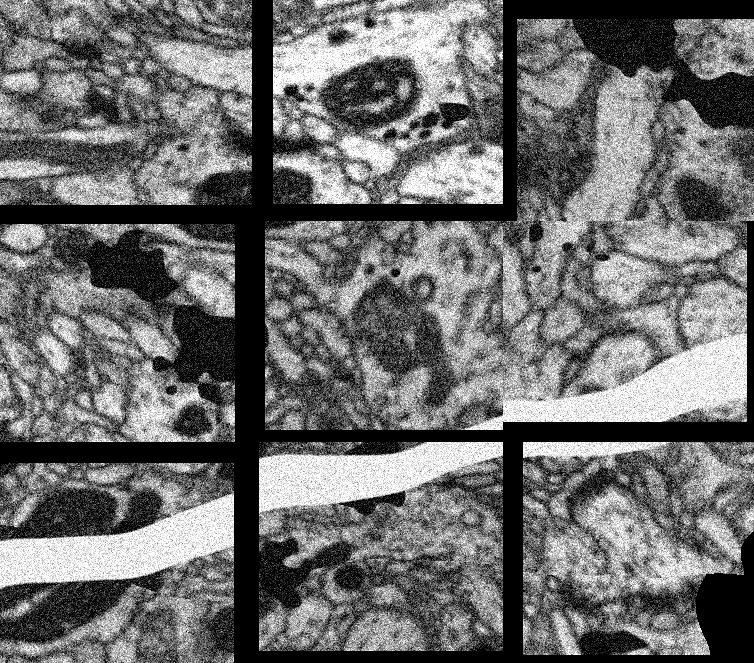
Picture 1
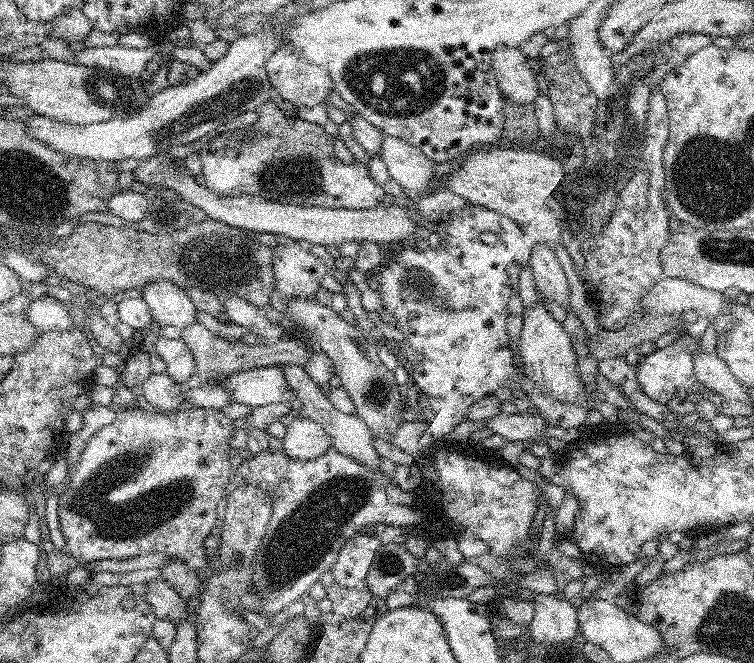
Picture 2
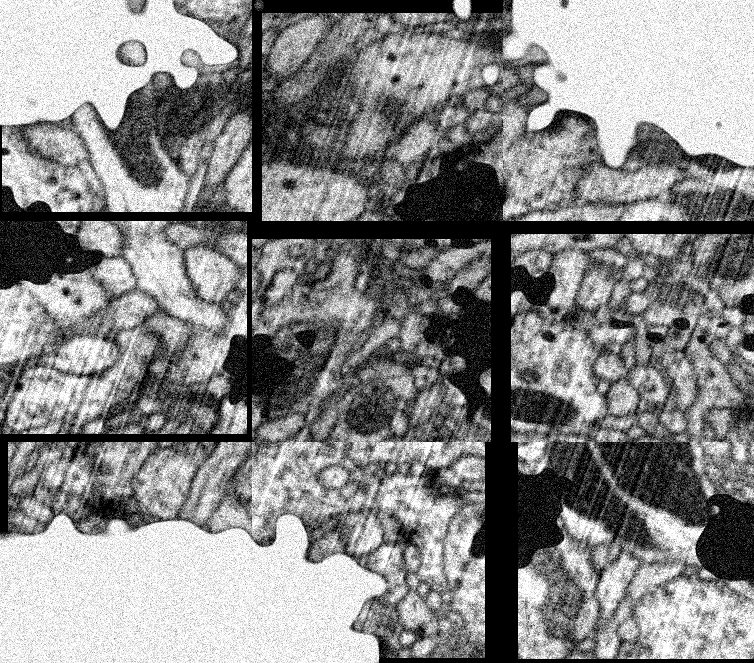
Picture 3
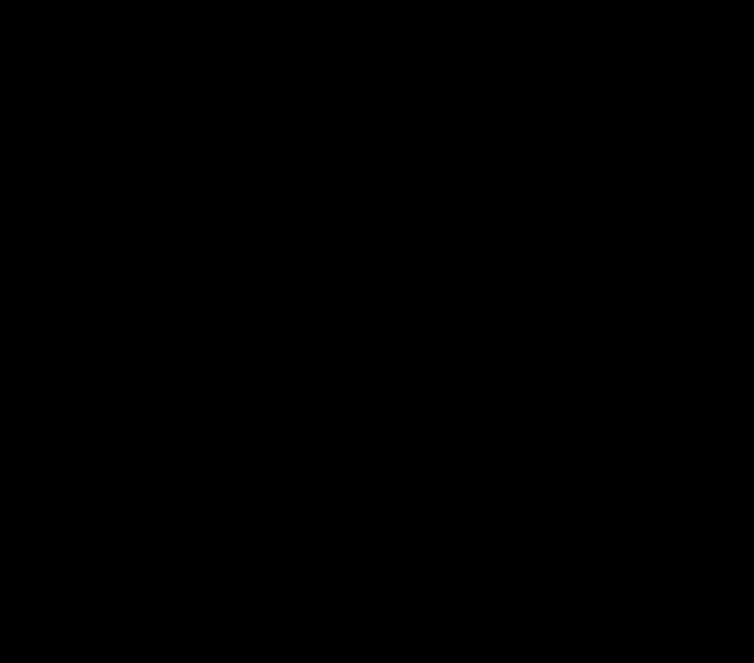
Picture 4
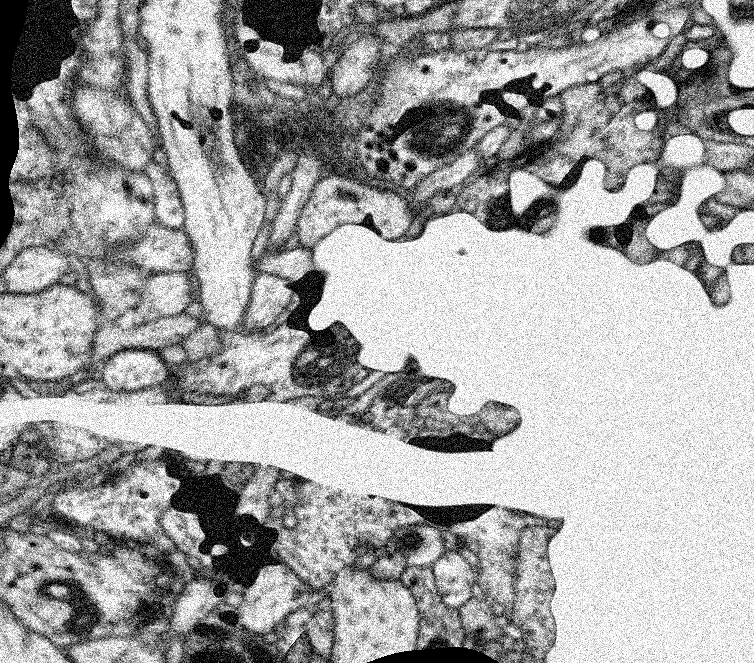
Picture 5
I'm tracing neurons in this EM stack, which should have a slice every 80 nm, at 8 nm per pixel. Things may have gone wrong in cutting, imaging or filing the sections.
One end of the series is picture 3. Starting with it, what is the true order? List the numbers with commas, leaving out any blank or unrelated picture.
3, 5, 1, 2

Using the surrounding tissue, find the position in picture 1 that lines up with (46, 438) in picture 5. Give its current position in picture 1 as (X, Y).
(732, 486)

